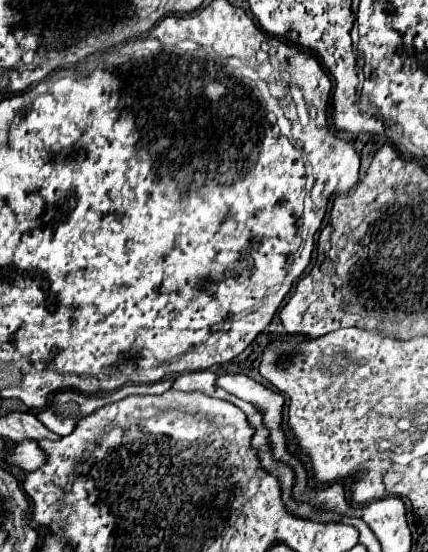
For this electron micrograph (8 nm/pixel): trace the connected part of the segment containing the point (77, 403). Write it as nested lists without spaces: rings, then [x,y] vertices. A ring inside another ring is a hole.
[[[160,380],[156,384],[128,384],[116,392],[110,392],[106,396],[84,396],[76,390],[62,390],[56,392],[50,404],[38,414],[38,420],[52,432],[60,436],[72,434],[78,420],[96,412],[98,408],[118,402],[132,394],[164,394],[170,390],[172,380]]]

